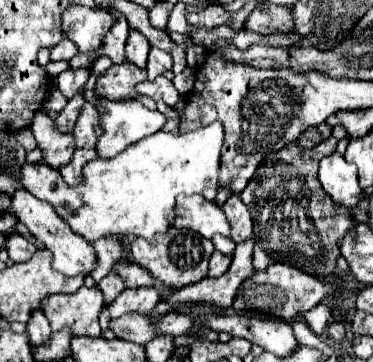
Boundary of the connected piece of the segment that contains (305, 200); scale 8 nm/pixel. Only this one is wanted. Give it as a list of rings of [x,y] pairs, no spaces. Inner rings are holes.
[[[335,137],[325,139],[313,149],[289,143],[263,159],[261,167],[241,193],[243,203],[249,205],[253,215],[257,245],[275,257],[275,261],[295,265],[321,279],[337,273],[337,239],[341,239],[345,229],[349,229],[349,219],[345,219],[341,211],[335,211],[333,199],[329,199],[317,179],[319,161],[325,155],[335,153],[335,149]]]

